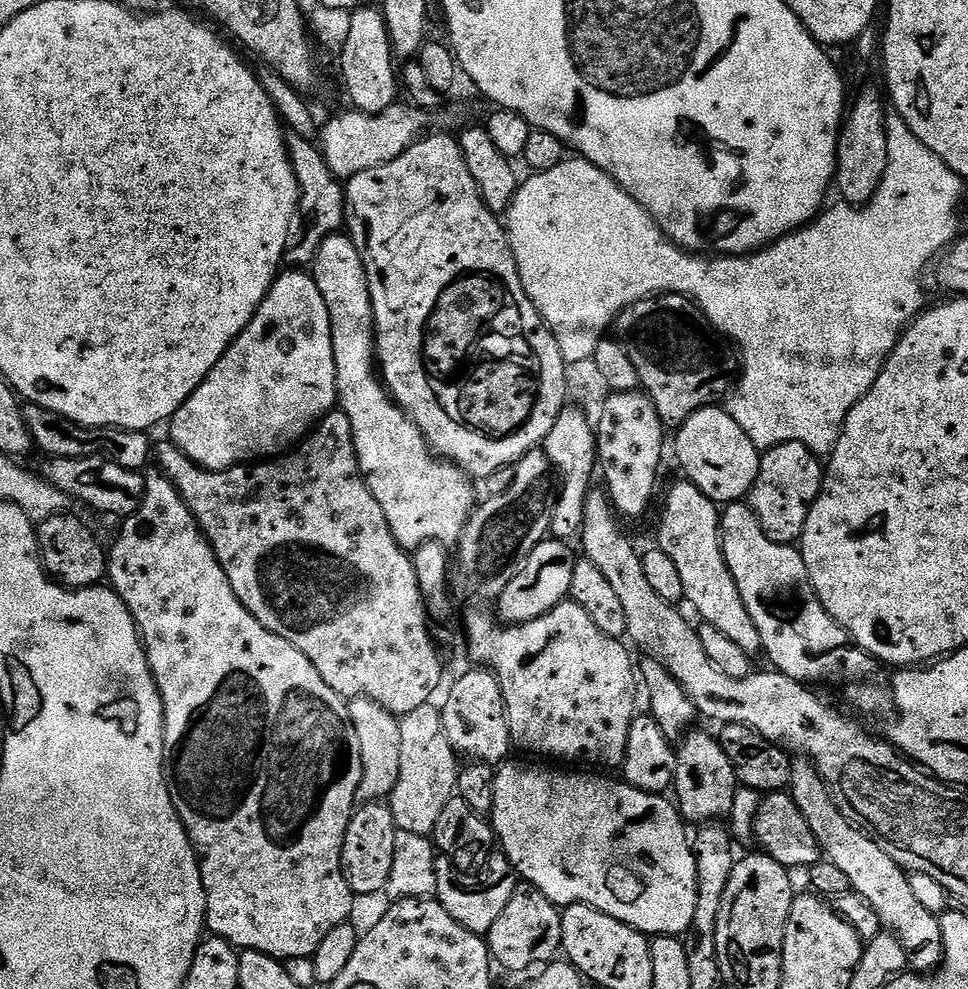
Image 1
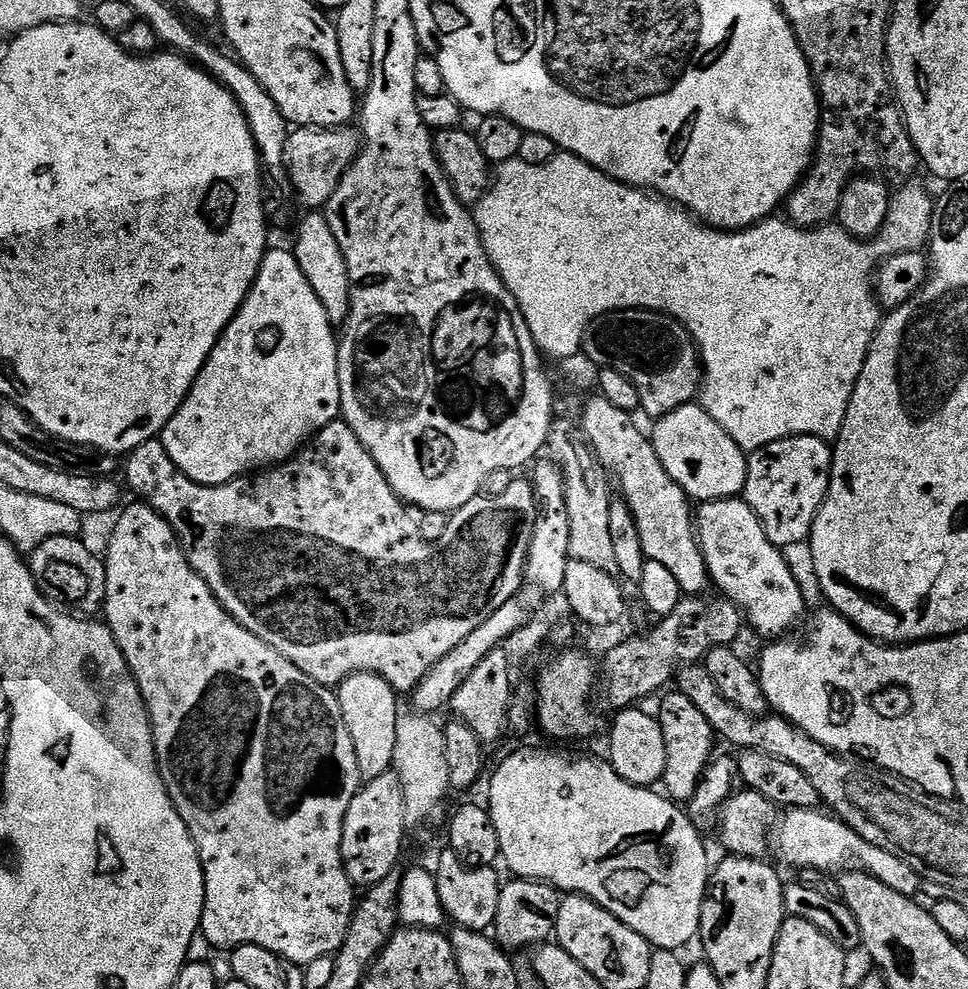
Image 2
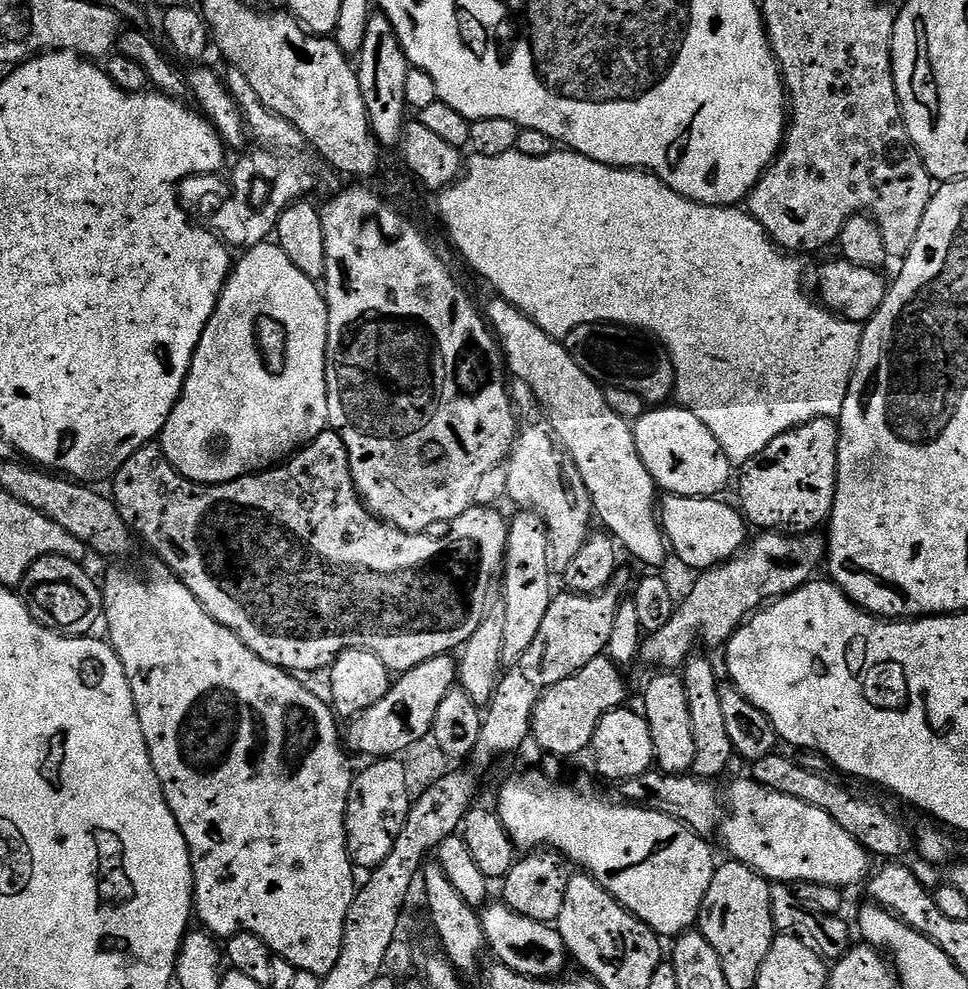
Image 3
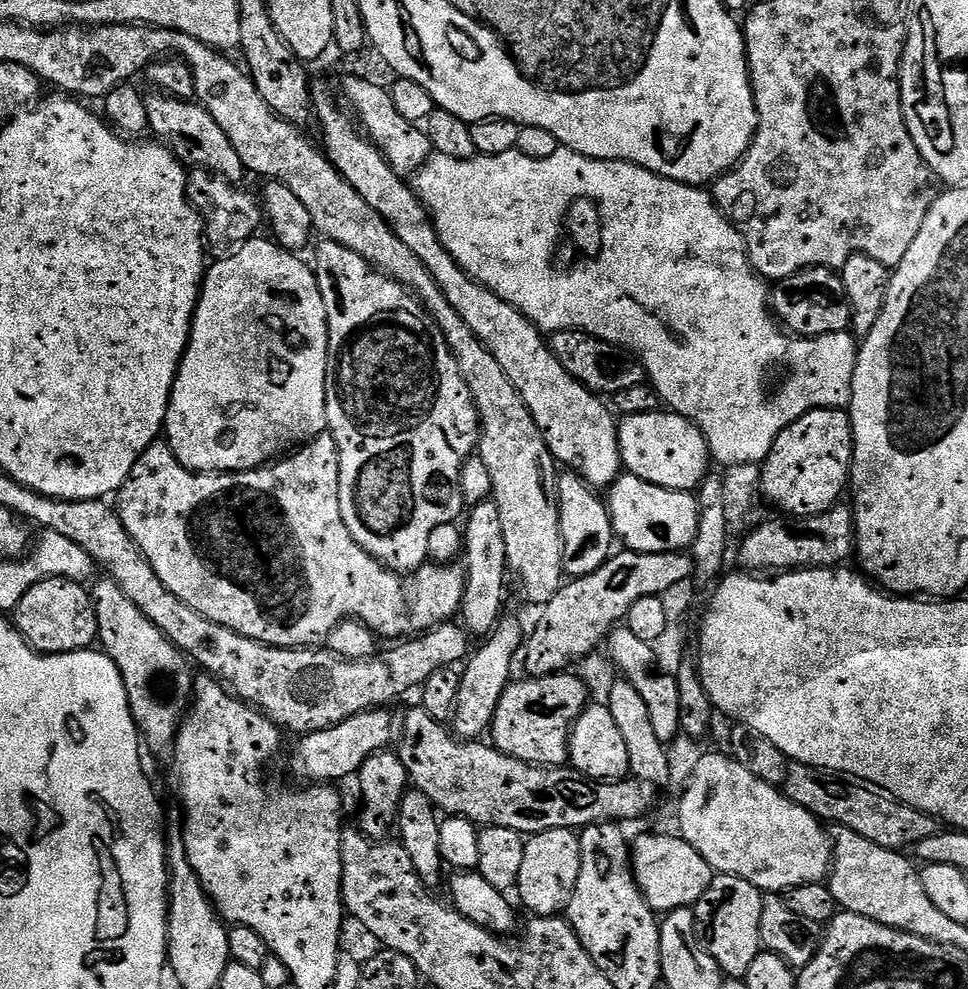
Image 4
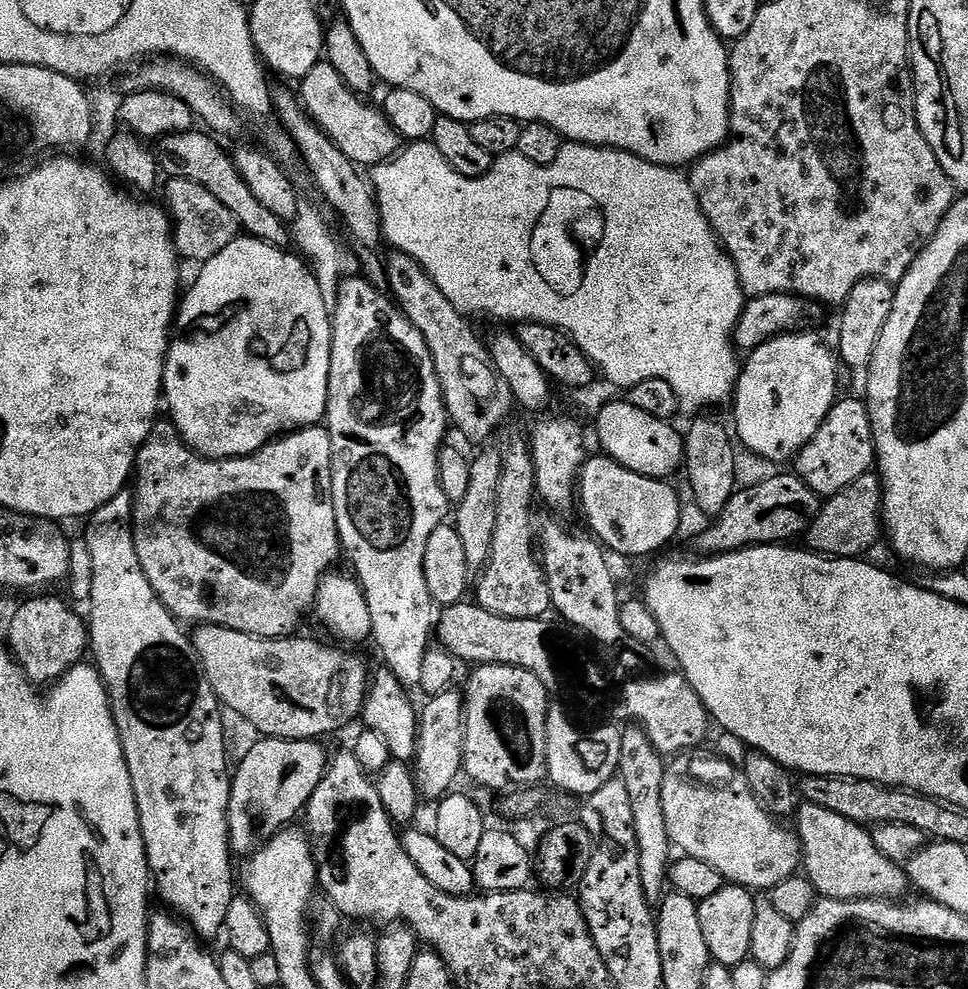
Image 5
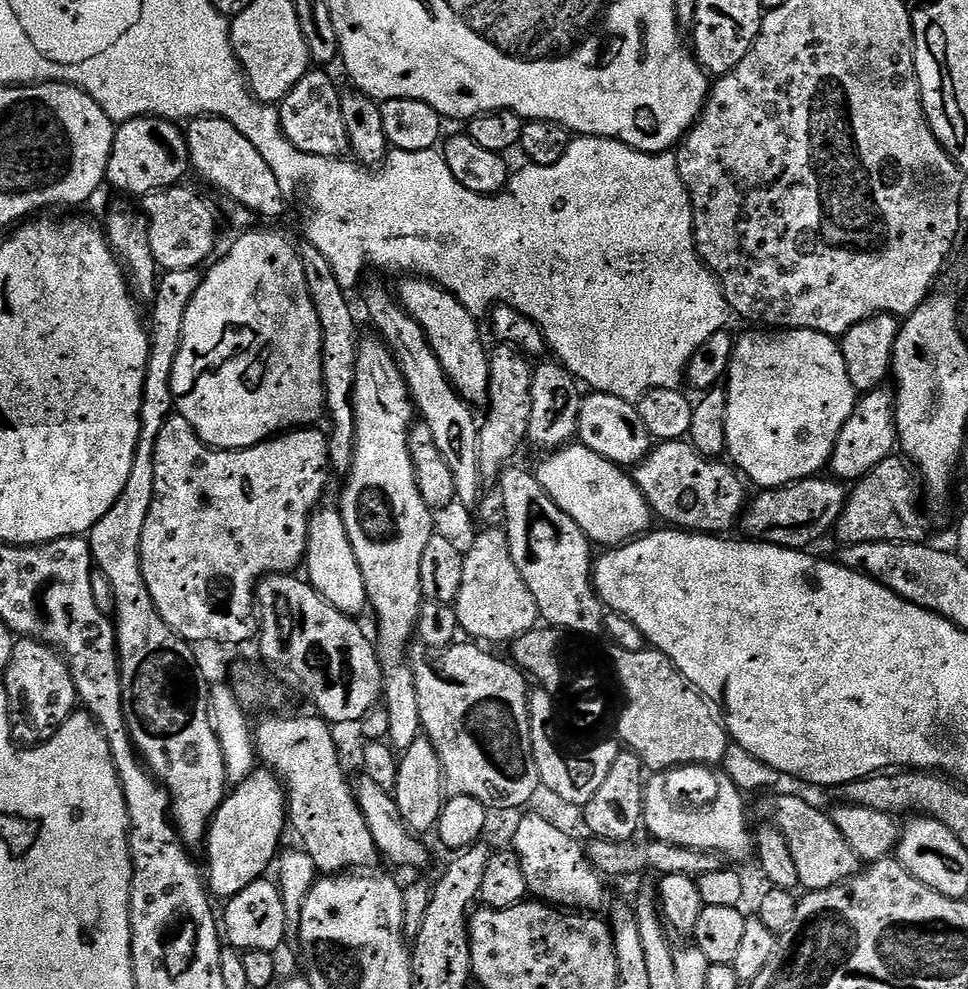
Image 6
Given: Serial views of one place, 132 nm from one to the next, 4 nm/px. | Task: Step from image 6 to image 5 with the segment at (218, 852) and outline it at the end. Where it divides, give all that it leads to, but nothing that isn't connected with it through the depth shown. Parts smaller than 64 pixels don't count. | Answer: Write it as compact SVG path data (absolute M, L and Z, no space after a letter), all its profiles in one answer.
M267 738L257 739L257 744L245 754L240 760L240 765L235 765L234 775L232 776L232 789L230 790L230 806L228 807L228 842L232 845L233 853L237 857L247 858L253 856L264 845L270 843L276 837L277 832L287 829L288 824L296 815L303 813L308 807L308 800L314 794L314 790L318 790L318 782L322 782L324 771L330 763L329 753L324 753L323 743L315 740L269 740Z

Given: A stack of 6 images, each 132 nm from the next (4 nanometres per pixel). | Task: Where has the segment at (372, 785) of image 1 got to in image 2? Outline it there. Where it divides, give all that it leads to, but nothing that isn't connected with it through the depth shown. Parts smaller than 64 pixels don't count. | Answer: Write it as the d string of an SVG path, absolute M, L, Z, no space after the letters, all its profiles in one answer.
M372 672L352 673L339 684L335 693L342 706L346 730L350 730L350 739L354 742L354 754L358 754L358 774L361 781L367 782L393 771L397 737L395 724L402 713L401 706L396 705L398 694L383 678Z

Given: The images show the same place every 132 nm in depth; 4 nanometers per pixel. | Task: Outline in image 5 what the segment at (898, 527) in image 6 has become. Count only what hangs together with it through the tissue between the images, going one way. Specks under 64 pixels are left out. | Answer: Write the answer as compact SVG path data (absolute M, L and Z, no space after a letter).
M869 474L858 478L846 490L827 497L820 514L806 533L807 547L821 556L831 556L841 560L855 560L867 557L868 551L882 536L882 493L880 477Z

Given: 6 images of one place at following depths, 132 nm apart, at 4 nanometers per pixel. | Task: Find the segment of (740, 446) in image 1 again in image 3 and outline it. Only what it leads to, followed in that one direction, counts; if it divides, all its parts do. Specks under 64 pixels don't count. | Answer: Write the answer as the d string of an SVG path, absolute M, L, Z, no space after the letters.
M656 406L645 411L641 420L635 421L634 431L636 434L636 445L642 462L646 462L646 470L654 478L657 489L673 496L703 496L705 498L716 498L721 495L720 491L728 484L732 472L734 476L734 465L728 461L722 446L718 446L718 438L690 414L690 410L679 406Z

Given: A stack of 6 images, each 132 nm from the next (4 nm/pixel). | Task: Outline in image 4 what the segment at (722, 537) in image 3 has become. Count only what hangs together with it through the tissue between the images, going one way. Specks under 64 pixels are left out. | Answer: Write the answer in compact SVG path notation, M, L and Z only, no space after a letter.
M621 474L606 492L613 533L629 552L683 552L691 549L698 534L700 501L692 492L675 492L654 486L631 474Z

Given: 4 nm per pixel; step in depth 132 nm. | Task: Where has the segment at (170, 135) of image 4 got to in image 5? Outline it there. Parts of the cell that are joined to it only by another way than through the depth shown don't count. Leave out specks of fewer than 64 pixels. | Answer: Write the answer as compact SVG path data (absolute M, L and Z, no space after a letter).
M204 130L178 132L171 138L161 139L159 141L160 148L158 147L158 151L156 152L156 163L159 171L163 173L163 175L165 172L165 177L173 180L189 180L190 182L198 182L198 186L206 186L206 190L210 190L210 194L214 194L214 198L218 198L218 202L222 202L222 206L226 206L226 210L230 210L230 214L236 219L237 225L239 225L247 235L252 236L256 240L266 242L267 244L272 244L276 248L287 249L294 240L289 225L285 223L285 221L279 220L274 214L270 214L270 210L266 210L262 206L262 202L258 202L258 198L254 198L254 194L250 191L250 186L246 186L242 174L238 174L235 161L229 156L229 153L227 156L227 154L220 149L219 143L221 144L219 139L213 138Z

